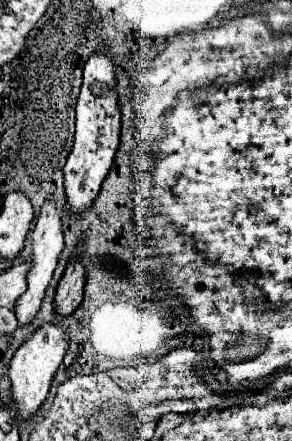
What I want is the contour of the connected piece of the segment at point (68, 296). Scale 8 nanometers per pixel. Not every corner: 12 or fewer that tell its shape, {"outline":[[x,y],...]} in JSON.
{"outline":[[72,259],[56,287],[56,315],[72,315],[84,297],[84,265]]}

